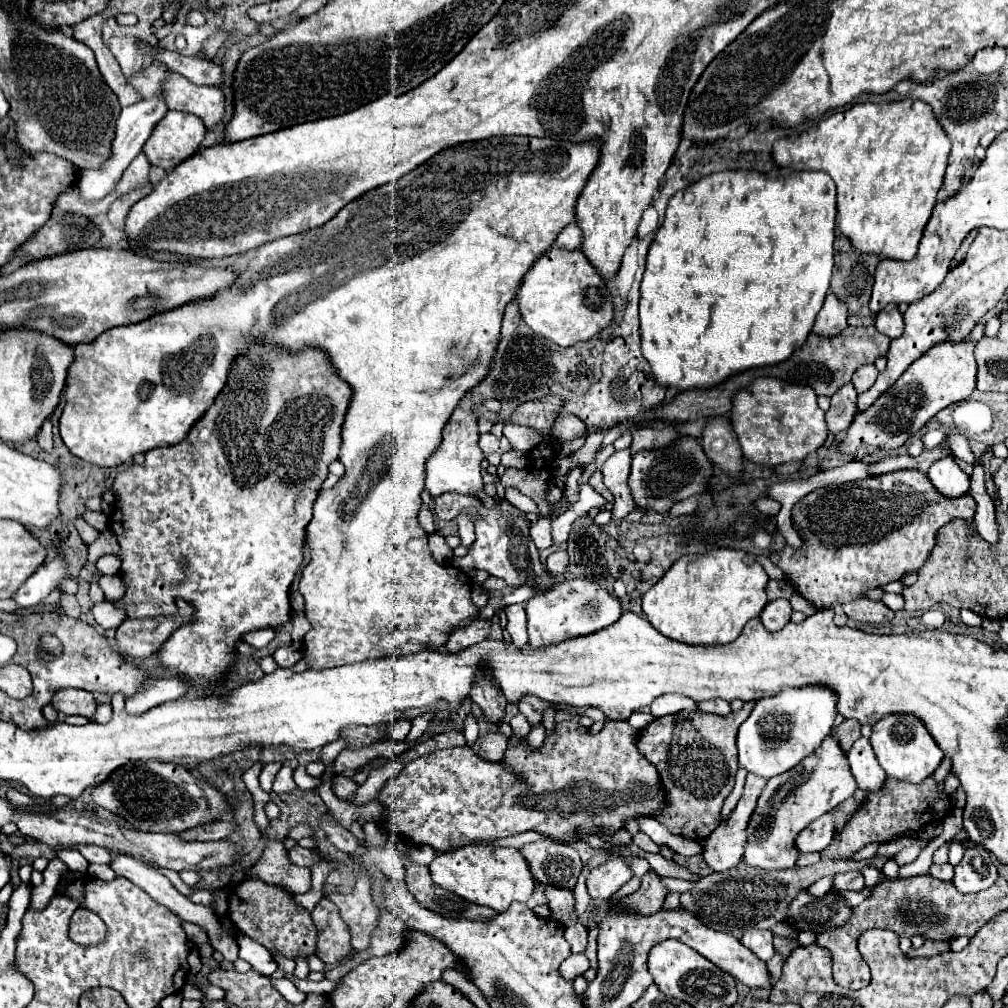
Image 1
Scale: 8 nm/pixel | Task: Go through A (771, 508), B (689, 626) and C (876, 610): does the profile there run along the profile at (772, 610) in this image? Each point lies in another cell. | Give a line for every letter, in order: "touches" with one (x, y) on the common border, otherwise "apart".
A: apart
B: touches (762, 608)
C: apart

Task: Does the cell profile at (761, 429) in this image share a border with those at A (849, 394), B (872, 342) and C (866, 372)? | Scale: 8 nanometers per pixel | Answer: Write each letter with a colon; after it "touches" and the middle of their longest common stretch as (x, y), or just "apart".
A: touches (826, 422)
B: touches (792, 383)
C: apart

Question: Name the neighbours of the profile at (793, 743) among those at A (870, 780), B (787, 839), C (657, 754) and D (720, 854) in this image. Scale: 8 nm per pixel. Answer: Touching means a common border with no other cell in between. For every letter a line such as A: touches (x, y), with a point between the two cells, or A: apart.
A: apart
B: touches (801, 761)
C: touches (737, 733)
D: touches (757, 775)

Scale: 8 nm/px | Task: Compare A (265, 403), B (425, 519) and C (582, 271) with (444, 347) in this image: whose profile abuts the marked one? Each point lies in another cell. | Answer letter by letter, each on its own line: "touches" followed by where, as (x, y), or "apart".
A: touches (285, 352)
B: touches (419, 521)
C: touches (531, 266)

